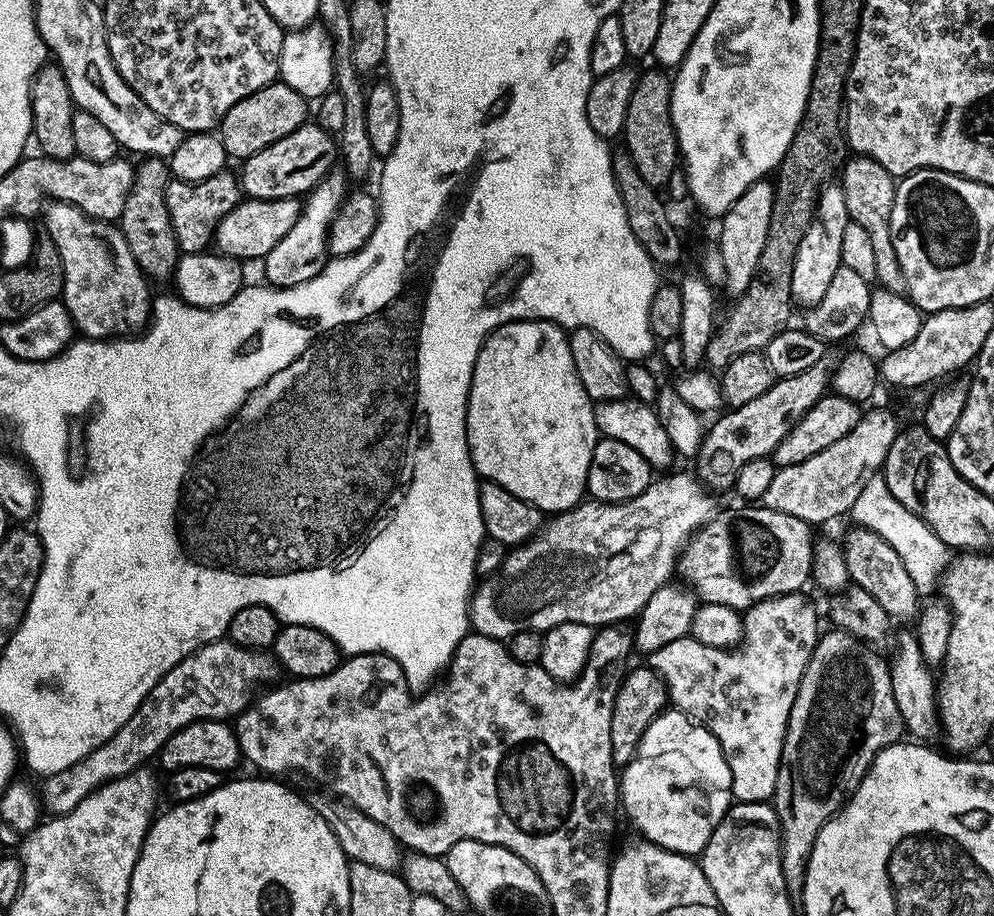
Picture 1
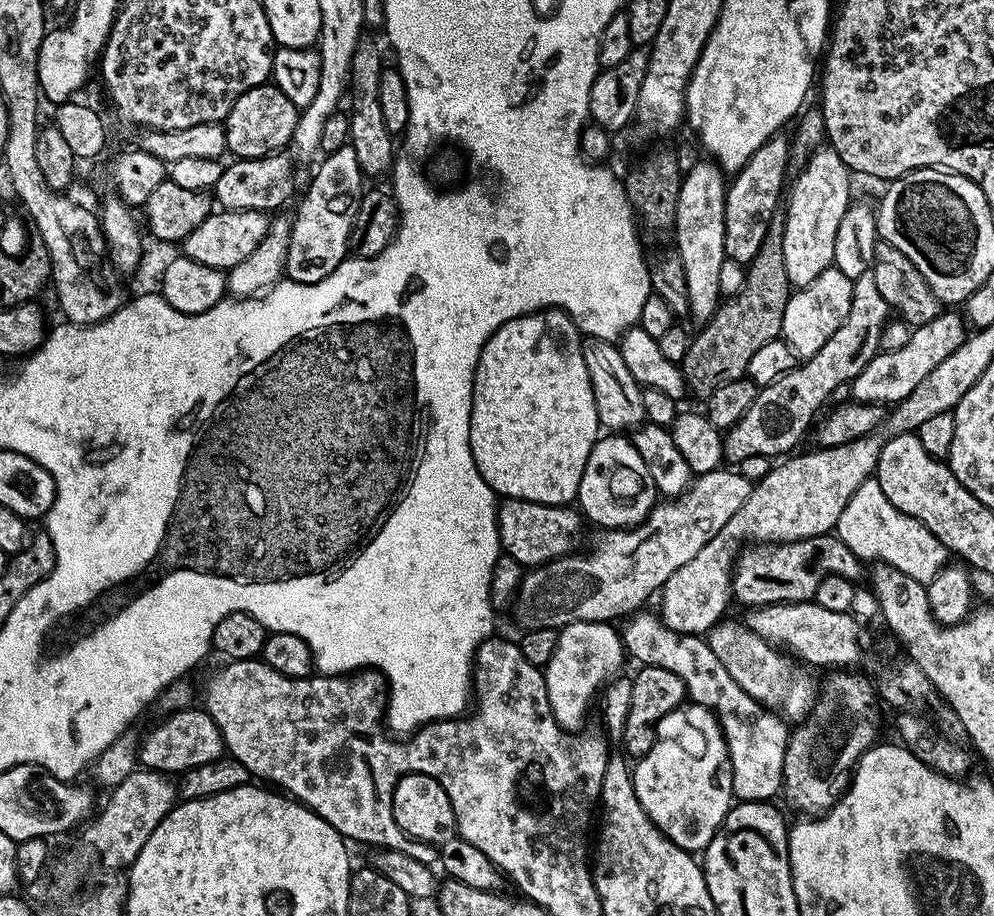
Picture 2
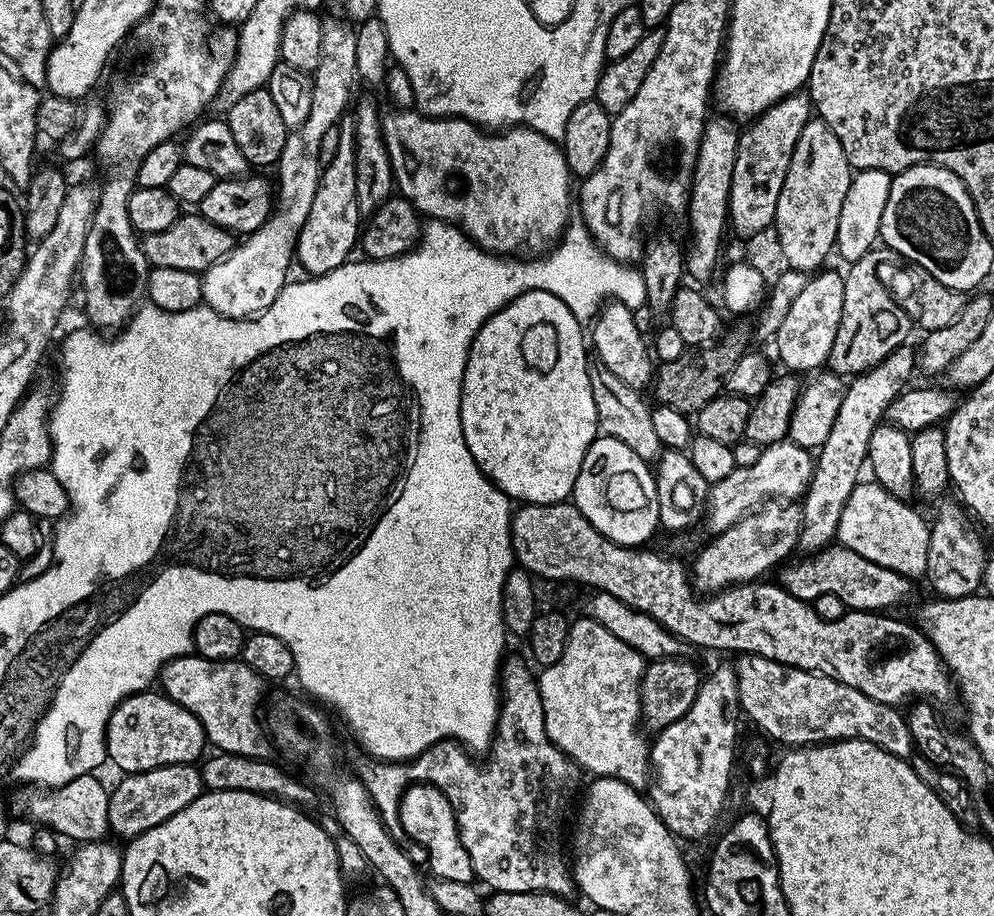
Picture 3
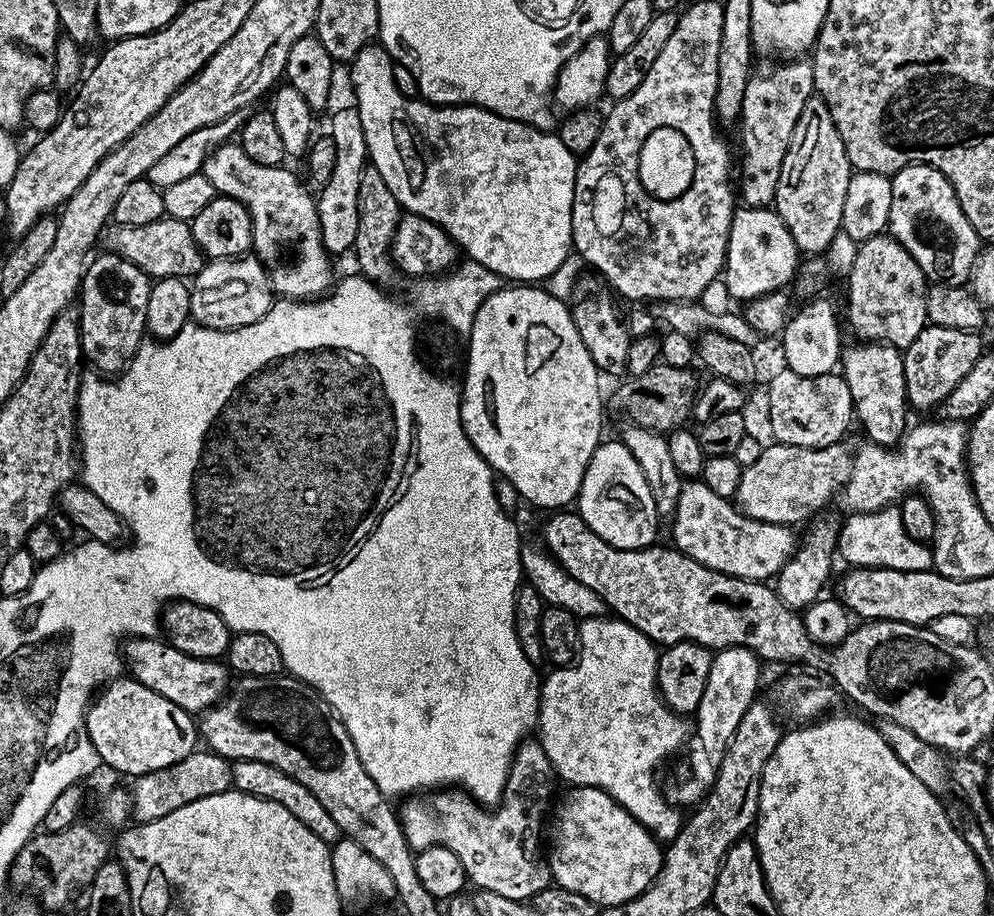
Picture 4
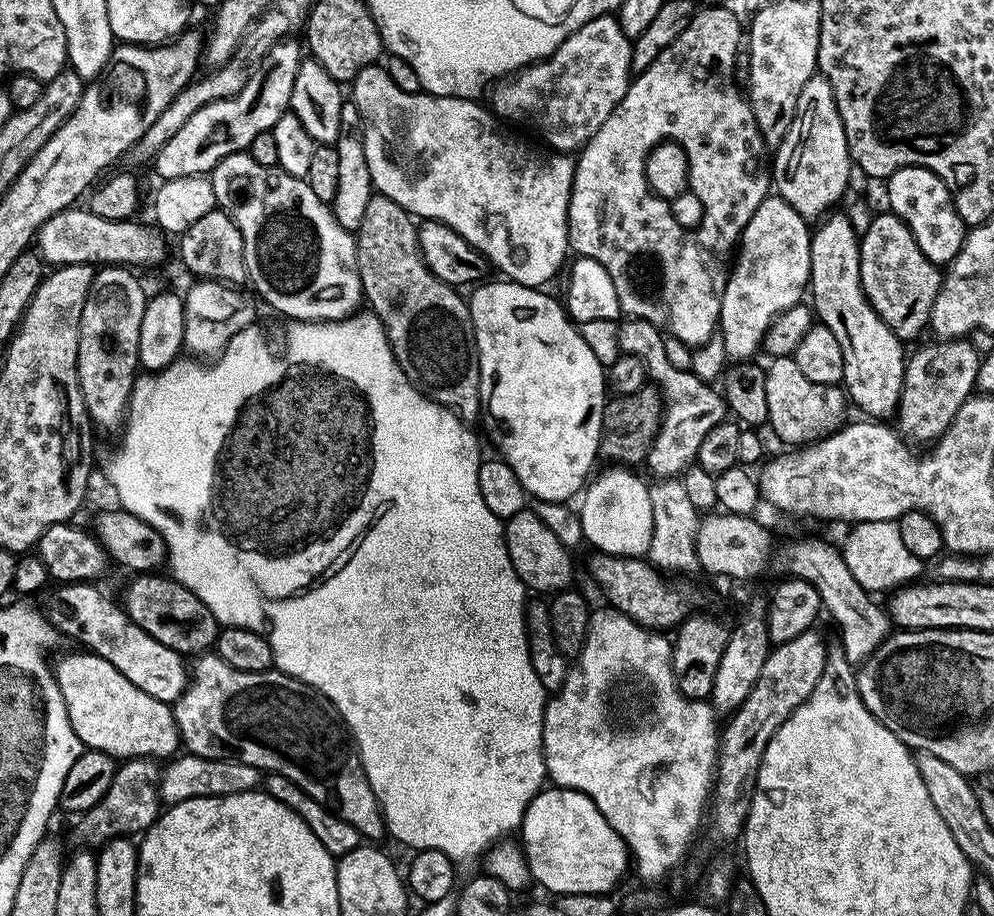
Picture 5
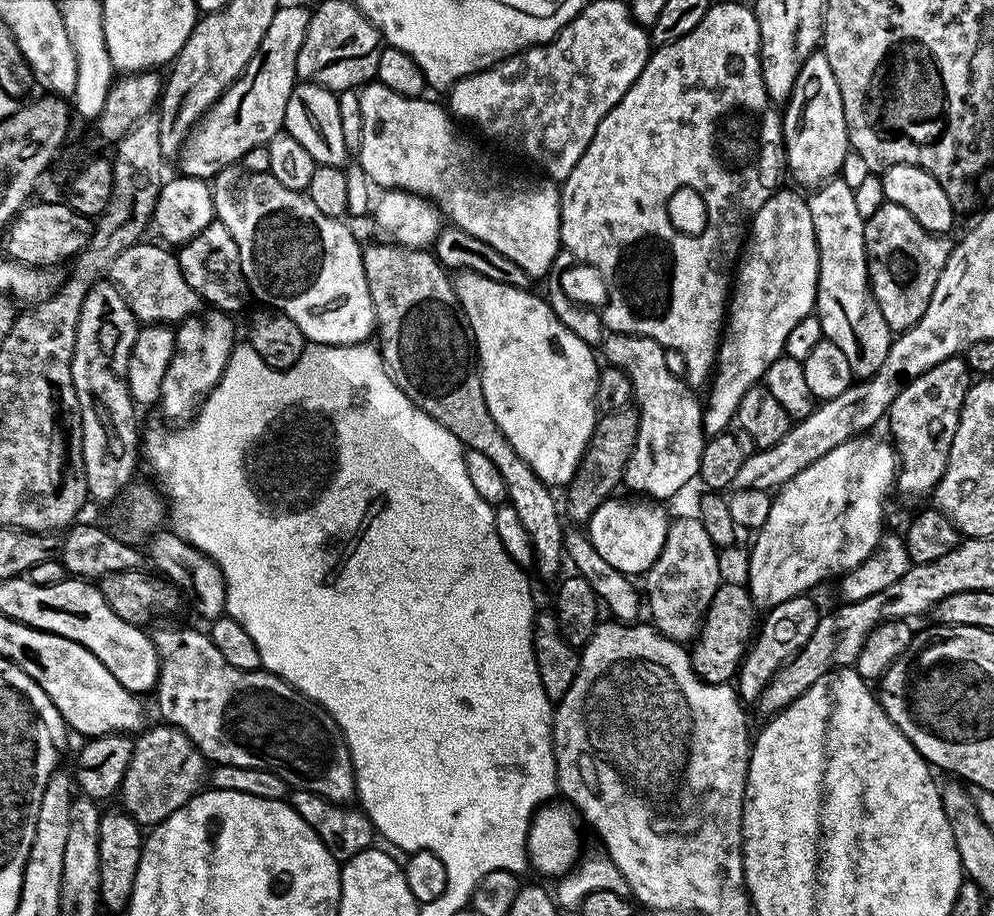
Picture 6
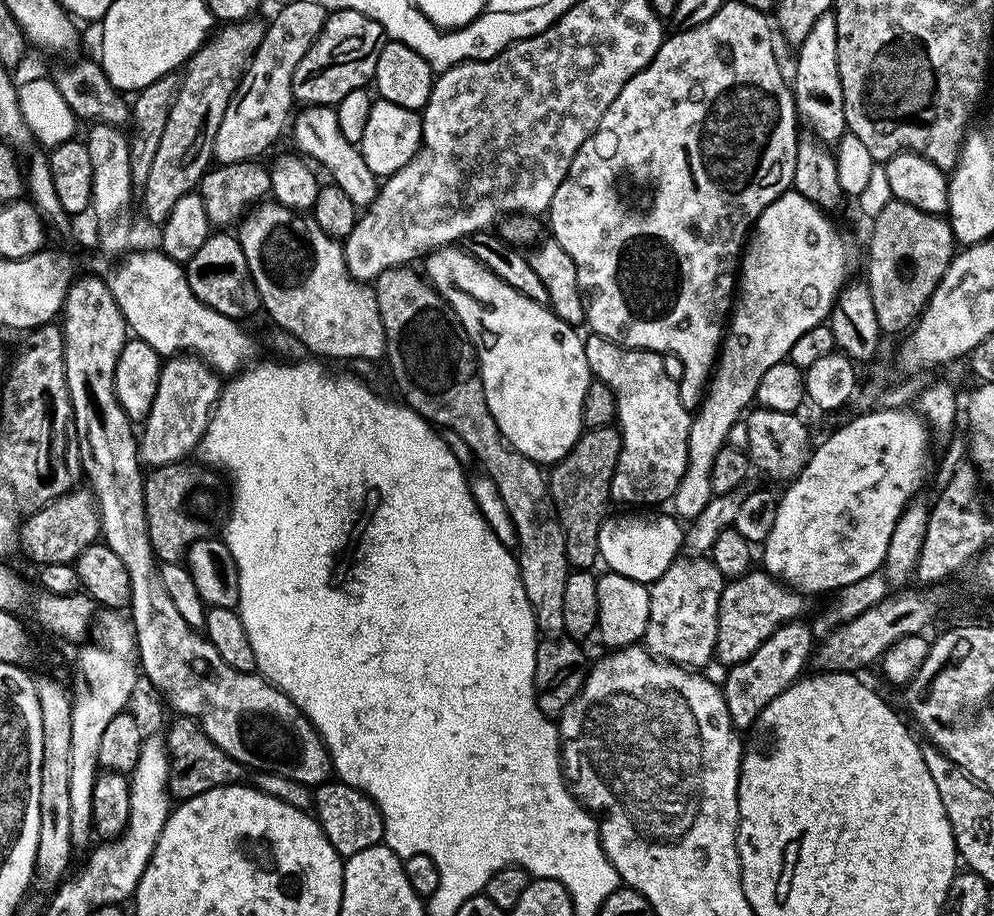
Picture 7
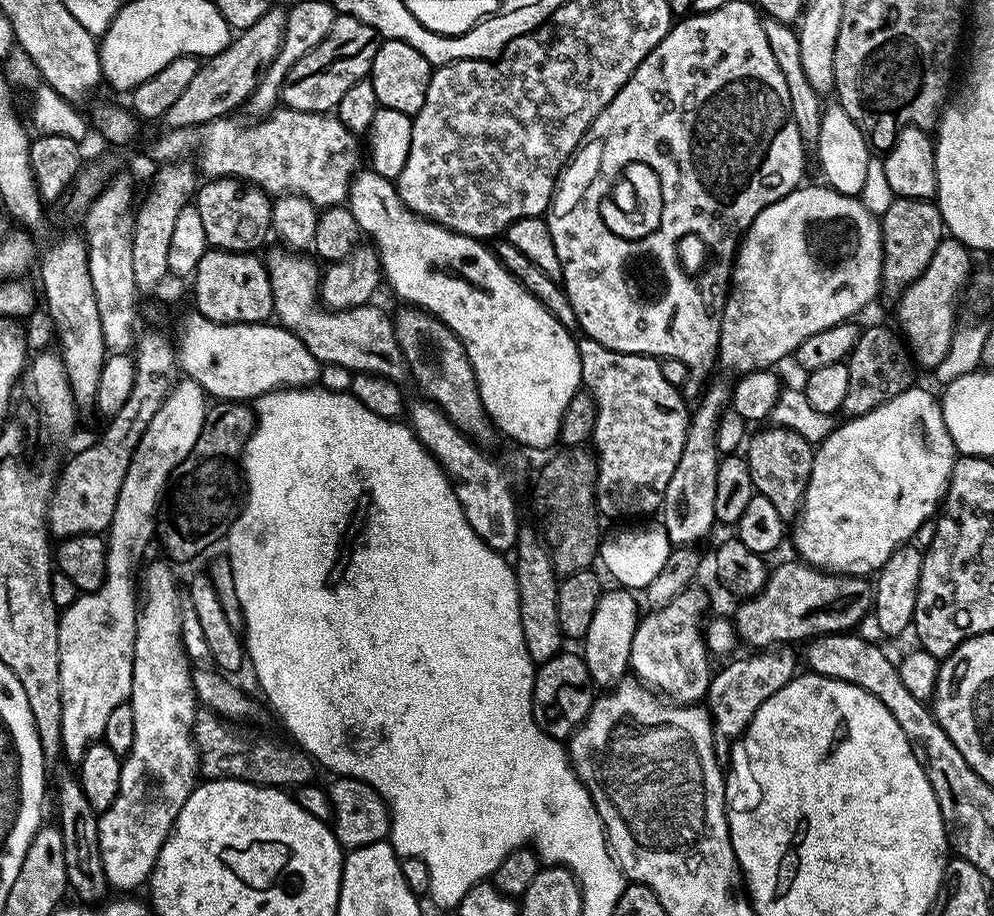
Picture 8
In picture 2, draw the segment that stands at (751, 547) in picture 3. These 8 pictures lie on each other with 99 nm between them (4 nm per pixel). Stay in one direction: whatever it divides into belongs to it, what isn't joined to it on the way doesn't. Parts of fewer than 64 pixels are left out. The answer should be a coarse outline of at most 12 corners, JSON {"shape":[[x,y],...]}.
{"shape":[[885,437],[789,455],[690,562],[658,615],[707,634],[749,542],[829,535]]}

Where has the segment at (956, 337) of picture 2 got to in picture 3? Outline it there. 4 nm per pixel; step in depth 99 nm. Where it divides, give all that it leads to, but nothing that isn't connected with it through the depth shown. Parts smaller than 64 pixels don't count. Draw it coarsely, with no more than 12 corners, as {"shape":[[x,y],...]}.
{"shape":[[904,355],[853,377],[816,454],[797,547],[829,547]]}

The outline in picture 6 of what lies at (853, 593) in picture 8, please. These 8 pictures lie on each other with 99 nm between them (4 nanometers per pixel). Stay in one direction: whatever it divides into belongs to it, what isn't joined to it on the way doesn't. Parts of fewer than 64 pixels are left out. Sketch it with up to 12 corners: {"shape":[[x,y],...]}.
{"shape":[[721,583],[690,644],[708,684],[740,671],[758,628],[743,583]]}

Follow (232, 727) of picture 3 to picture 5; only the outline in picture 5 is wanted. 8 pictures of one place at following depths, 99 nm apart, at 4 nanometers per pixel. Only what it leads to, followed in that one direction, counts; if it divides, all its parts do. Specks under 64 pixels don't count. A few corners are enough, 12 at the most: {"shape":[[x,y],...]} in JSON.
{"shape":[[90,582],[44,605],[61,635],[175,705],[185,657]]}

